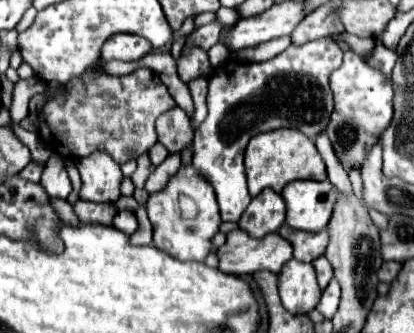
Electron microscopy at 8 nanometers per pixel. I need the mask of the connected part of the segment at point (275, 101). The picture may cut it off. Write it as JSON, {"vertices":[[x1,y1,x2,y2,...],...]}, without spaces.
{"vertices":[[316,39,302,47,290,45,284,53,270,61,262,63,236,63,228,61,222,67,214,69,208,87,208,117,198,127,192,143,192,167,214,187,220,217,222,221,238,221,244,209,250,205,252,197,246,187,244,173,244,149,252,135,280,129,280,127,296,127,310,139,314,139,320,131,326,129,330,113,332,113,332,91,328,87,330,73,342,65,342,49,334,39]]}

